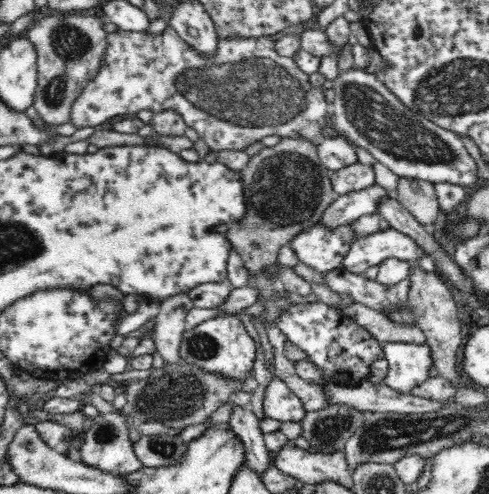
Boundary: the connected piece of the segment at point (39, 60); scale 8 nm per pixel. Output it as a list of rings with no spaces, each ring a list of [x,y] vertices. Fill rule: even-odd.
[[[49,12],[38,23],[29,26],[23,36],[34,47],[37,83],[33,108],[53,127],[70,120],[70,108],[81,91],[102,68],[108,32],[109,19],[102,16],[81,16],[64,12]]]

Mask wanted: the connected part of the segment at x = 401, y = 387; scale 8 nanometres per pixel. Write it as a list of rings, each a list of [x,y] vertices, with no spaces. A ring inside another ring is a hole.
[[[382,342],[382,347],[389,362],[389,371],[382,383],[402,395],[413,395],[413,389],[429,377],[427,370],[433,364],[429,346]]]

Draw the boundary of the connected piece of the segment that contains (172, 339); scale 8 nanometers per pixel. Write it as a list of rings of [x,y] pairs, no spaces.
[[[178,294],[159,303],[159,313],[155,316],[155,327],[150,337],[154,341],[155,350],[168,364],[181,361],[179,348],[187,329],[184,317],[192,308],[194,303],[186,294]]]

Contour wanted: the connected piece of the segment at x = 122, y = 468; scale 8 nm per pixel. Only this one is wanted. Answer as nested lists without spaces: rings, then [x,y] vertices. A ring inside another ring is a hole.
[[[99,413],[94,417],[92,428],[85,434],[85,442],[77,458],[86,466],[97,468],[112,476],[123,476],[143,467],[132,446],[133,444],[128,439],[128,429],[124,419],[114,413],[104,415]]]

